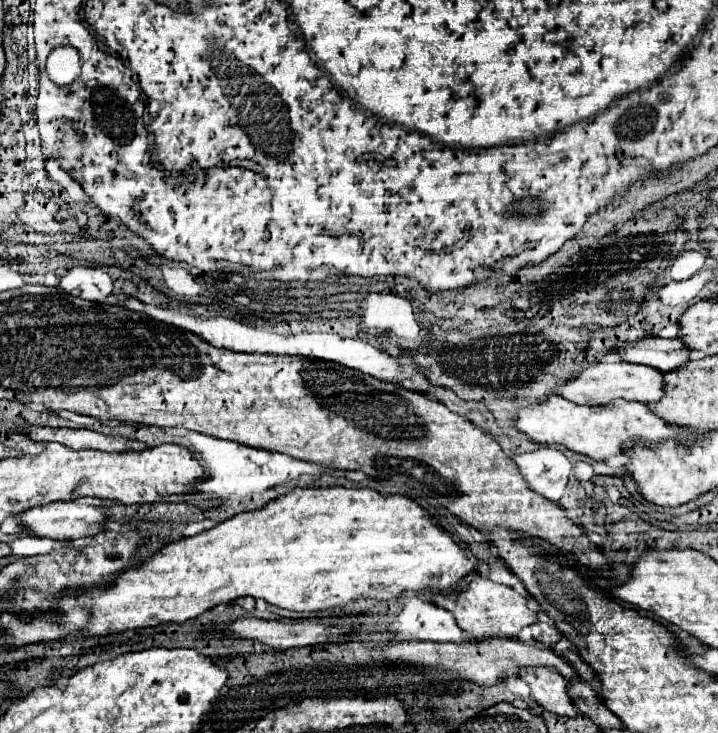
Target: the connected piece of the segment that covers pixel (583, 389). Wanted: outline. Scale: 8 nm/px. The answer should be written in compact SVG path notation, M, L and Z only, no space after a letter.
M594 364L586 370L582 370L578 376L570 378L568 382L554 388L554 394L576 402L576 404L588 404L588 406L600 406L608 404L616 398L622 400L636 400L636 402L658 402L662 394L662 374L658 370L652 370L650 366L640 364Z

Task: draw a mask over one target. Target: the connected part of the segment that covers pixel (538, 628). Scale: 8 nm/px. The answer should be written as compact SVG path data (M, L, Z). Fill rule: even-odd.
M536 622L536 624L532 624L530 628L532 628L534 638L536 638L538 642L542 642L542 644L554 644L554 642L558 642L558 640L562 638L562 634L560 634L554 626L550 626L550 624Z

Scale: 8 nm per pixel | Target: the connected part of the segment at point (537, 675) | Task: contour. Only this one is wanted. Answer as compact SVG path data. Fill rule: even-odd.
M520 668L518 678L522 678L530 690L534 700L556 716L576 716L576 708L566 692L564 676L554 668Z

